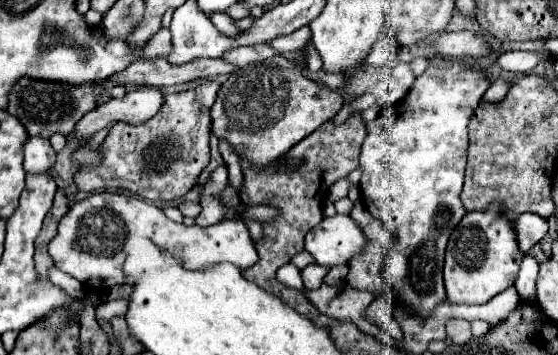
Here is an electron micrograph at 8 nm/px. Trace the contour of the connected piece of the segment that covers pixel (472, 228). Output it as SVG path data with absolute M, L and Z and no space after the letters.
M489 206L487 210L465 214L459 226L453 230L447 244L445 266L443 266L447 300L453 304L489 302L495 294L515 284L521 260L523 254L517 248L511 222L501 214L501 210Z

